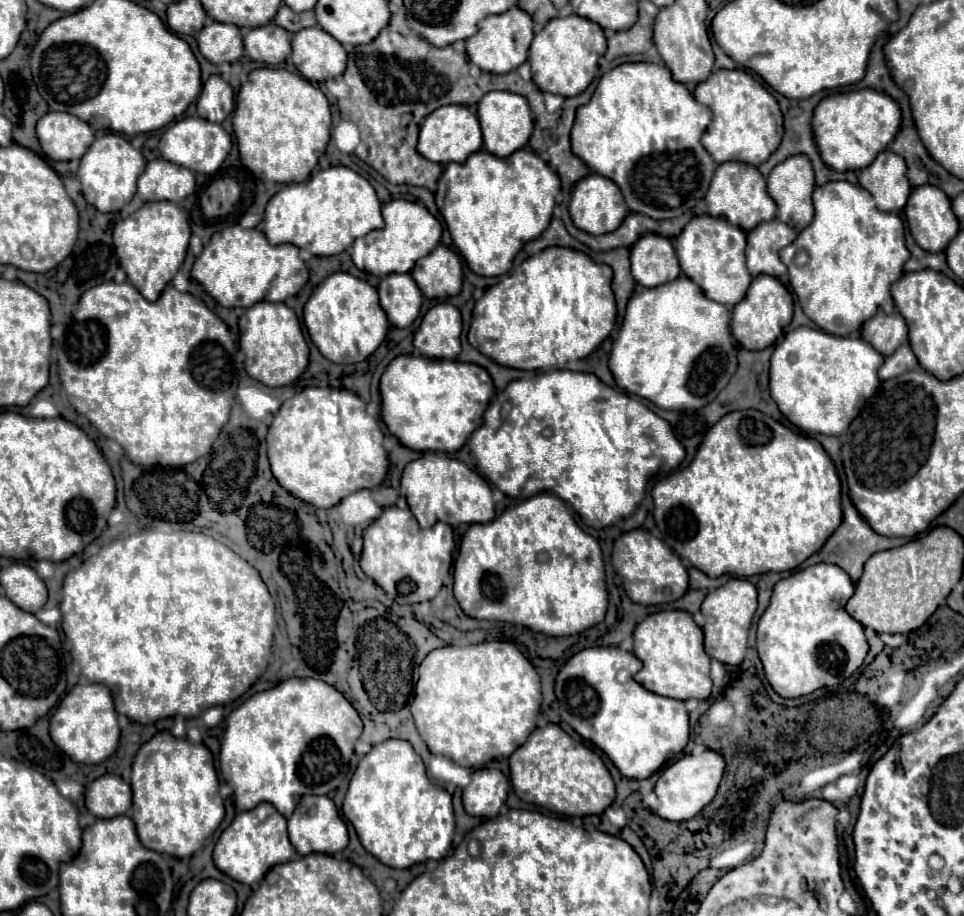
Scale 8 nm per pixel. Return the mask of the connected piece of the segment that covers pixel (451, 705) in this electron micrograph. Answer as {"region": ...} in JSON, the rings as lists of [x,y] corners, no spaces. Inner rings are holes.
{"region":[[[489,641],[467,647],[445,645],[431,651],[419,667],[419,681],[415,685],[415,699],[411,713],[419,735],[433,755],[445,755],[461,767],[479,769],[489,759],[509,757],[519,749],[529,733],[535,729],[535,717],[541,707],[541,683],[533,665],[509,641]]]}

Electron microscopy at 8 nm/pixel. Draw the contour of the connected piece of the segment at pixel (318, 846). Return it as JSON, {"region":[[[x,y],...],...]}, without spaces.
{"region":[[[305,795],[301,797],[295,813],[289,817],[289,839],[299,855],[309,855],[309,853],[325,853],[325,855],[335,855],[343,851],[349,843],[347,835],[347,825],[339,817],[339,811],[335,803],[325,797],[325,795]]]}

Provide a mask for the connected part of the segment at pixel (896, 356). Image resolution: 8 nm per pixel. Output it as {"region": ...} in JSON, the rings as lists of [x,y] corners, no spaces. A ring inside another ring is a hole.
{"region":[[[901,345],[893,355],[885,357],[883,367],[879,369],[879,377],[881,379],[897,377],[909,369],[919,369],[919,361],[917,361],[917,357],[909,345]]]}

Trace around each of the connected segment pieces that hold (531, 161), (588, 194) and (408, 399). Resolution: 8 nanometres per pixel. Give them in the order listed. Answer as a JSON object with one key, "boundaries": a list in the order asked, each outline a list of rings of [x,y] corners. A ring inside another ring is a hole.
{"boundaries":[[[[481,149],[471,153],[465,163],[445,167],[435,199],[469,269],[477,275],[493,277],[509,271],[517,251],[547,229],[559,189],[559,175],[537,153],[519,149],[501,159]]],[[[591,173],[575,185],[569,213],[571,213],[575,227],[579,227],[591,235],[603,235],[603,233],[611,233],[613,229],[617,229],[621,225],[621,221],[625,219],[625,215],[629,213],[629,209],[625,205],[625,199],[621,197],[621,191],[617,189],[617,185],[611,179]]],[[[399,355],[381,375],[381,417],[389,433],[413,451],[455,453],[483,425],[483,413],[493,393],[489,373],[475,363]]]]}

